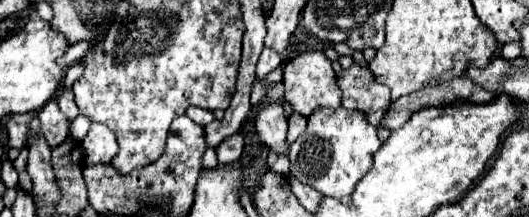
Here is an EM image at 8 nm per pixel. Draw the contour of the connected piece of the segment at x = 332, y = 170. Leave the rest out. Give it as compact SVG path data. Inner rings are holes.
M317 108L307 122L307 130L291 144L291 174L303 184L313 186L321 194L349 200L355 184L371 170L373 152L381 148L377 128L369 124L365 112L349 112L345 108Z

